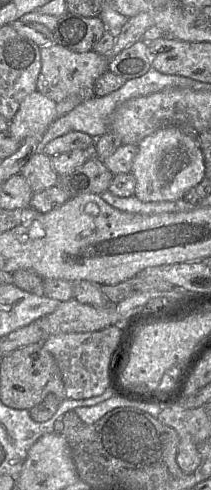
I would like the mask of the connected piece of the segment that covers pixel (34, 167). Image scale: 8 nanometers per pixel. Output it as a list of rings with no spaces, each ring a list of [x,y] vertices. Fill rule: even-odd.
[[[43,152],[35,153],[22,167],[20,174],[36,193],[57,184],[58,174],[54,171],[51,157]]]

